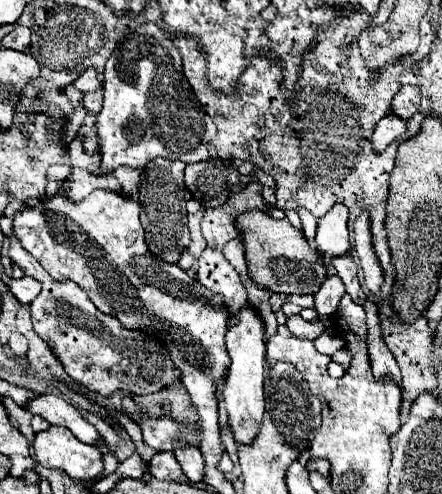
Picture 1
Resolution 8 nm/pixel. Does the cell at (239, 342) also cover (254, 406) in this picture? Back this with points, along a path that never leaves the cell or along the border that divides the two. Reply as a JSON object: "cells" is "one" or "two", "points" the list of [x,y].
{"cells":"one","points":[[246,373]]}

